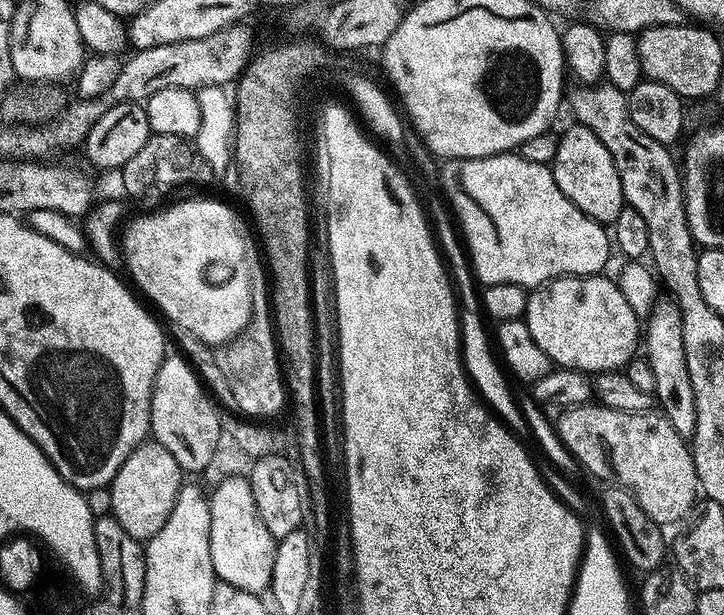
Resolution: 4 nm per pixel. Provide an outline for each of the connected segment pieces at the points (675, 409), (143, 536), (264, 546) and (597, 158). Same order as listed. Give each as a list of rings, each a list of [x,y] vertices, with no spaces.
[[[657,299],[646,317],[646,331],[642,336],[643,347],[648,347],[646,359],[654,370],[656,391],[654,399],[660,403],[663,419],[670,422],[676,433],[691,438],[696,433],[696,403],[690,374],[686,366],[686,346],[682,340],[682,314],[675,299]]]
[[[145,442],[133,450],[122,462],[118,474],[112,479],[111,515],[130,534],[141,542],[147,542],[154,534],[158,534],[160,527],[166,522],[170,510],[174,510],[174,502],[178,498],[182,487],[182,470],[178,462],[174,462],[174,454],[166,450],[166,446],[155,442]]]
[[[232,476],[211,489],[210,558],[212,568],[223,583],[257,594],[269,591],[274,570],[277,537],[266,530],[254,502],[252,485],[243,476]]]
[[[575,122],[563,133],[559,133],[558,150],[556,157],[550,165],[554,182],[558,182],[558,190],[578,210],[585,212],[591,220],[597,220],[605,226],[615,225],[618,214],[622,214],[625,208],[624,195],[622,194],[622,182],[618,178],[618,170],[610,158],[610,150],[598,142],[594,130],[590,130],[585,124]]]

